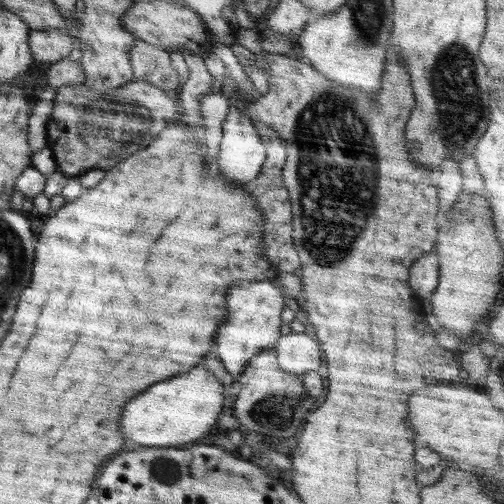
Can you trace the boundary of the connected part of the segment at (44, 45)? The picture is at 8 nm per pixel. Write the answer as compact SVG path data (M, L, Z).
M61 29L30 30L28 42L34 62L39 65L55 63L69 56L77 39Z

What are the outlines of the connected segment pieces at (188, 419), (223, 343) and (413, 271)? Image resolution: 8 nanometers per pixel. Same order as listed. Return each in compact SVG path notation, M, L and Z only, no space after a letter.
M192 368L180 376L172 376L150 386L146 392L130 400L122 414L122 434L127 444L140 446L180 447L196 444L213 428L224 399L224 387L217 377L208 374L206 368Z
M254 281L242 286L232 286L232 296L228 292L226 302L227 315L225 321L217 328L214 347L217 348L217 358L223 362L224 368L232 374L236 382L246 363L259 352L274 349L281 337L285 292L276 281Z
M435 250L422 255L410 268L409 285L418 297L430 298L439 283L439 260Z

